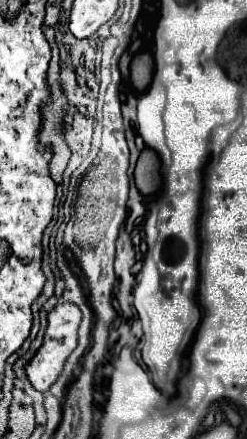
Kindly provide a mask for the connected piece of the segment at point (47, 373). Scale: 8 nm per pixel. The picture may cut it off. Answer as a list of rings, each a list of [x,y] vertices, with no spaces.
[[[57,303],[57,307],[47,315],[47,321],[49,321],[49,325],[47,325],[45,335],[43,335],[43,345],[37,349],[33,359],[25,365],[27,379],[31,381],[33,389],[37,389],[41,393],[45,393],[55,383],[55,379],[59,377],[59,373],[63,369],[63,363],[65,363],[67,355],[75,349],[77,327],[81,323],[81,311],[73,303]]]

